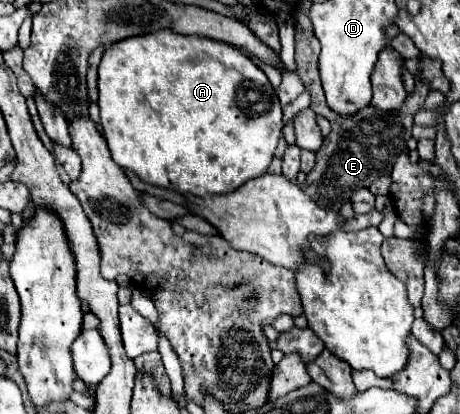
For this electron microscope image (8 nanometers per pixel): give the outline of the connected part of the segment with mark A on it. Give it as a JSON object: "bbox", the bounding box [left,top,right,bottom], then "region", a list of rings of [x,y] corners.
{"bbox":[99,29,283,197],"region":[[[161,29],[157,33],[117,41],[103,53],[103,59],[99,65],[99,107],[101,107],[103,135],[107,139],[113,161],[121,169],[133,171],[145,183],[151,183],[163,189],[173,189],[183,195],[195,195],[195,197],[231,193],[237,187],[241,187],[245,181],[265,175],[273,161],[273,155],[281,137],[281,129],[283,129],[283,113],[281,113],[281,103],[277,99],[277,93],[269,85],[269,79],[265,77],[265,73],[245,53],[241,53],[239,49],[223,41],[213,41],[205,37],[193,37],[193,35],[179,35],[179,33],[173,33],[171,29]]]}

